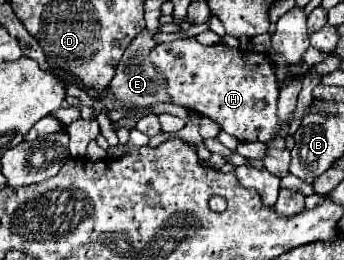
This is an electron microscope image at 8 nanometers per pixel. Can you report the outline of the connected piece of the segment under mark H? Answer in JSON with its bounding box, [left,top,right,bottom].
[149,38,279,142]

